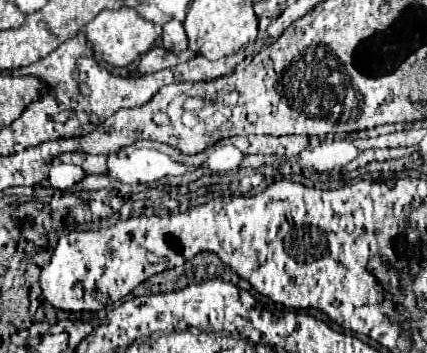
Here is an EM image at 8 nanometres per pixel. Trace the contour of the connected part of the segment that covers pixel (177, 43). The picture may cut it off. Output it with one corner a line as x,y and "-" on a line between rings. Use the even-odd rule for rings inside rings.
169,20
163,26
163,48
181,54
187,50
187,34
179,20

